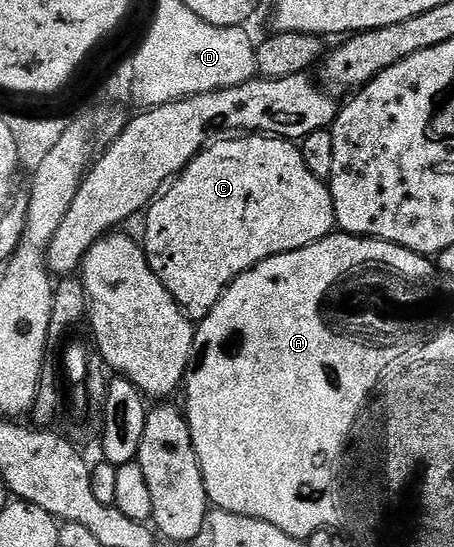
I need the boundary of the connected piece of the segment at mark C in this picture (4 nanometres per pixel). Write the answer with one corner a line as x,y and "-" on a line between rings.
238,134
233,138
215,139
146,209
144,219
144,247
150,269
194,322
202,321
226,293
228,285
252,266
276,254
315,244
336,228
334,203
327,181
316,178
316,174
304,166
301,147
295,141
265,134

